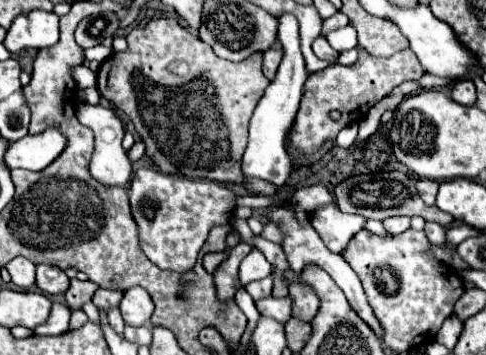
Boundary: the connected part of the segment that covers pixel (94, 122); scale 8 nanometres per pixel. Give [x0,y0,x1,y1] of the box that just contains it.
[76,104,132,186]

